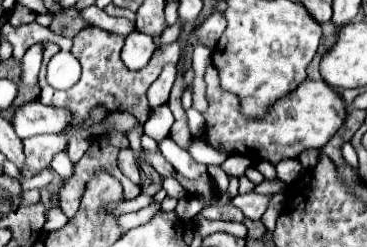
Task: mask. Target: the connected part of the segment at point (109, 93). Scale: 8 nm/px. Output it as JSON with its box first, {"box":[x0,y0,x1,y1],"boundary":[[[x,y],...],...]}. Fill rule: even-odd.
{"box":[39,27,179,123],"boundary":[[[85,27],[75,35],[75,43],[71,47],[71,53],[79,59],[79,63],[83,67],[81,79],[71,89],[57,91],[47,83],[45,71],[47,71],[49,59],[59,51],[59,47],[53,43],[45,43],[43,47],[45,47],[45,55],[43,55],[43,65],[41,65],[41,73],[39,73],[39,85],[41,85],[39,101],[47,103],[47,105],[57,105],[57,107],[61,107],[61,105],[71,107],[75,111],[75,123],[81,121],[83,117],[89,117],[89,111],[95,105],[103,105],[109,111],[127,111],[127,113],[135,115],[139,121],[147,121],[151,109],[149,109],[145,93],[147,93],[149,85],[159,77],[165,63],[169,63],[169,61],[177,63],[177,59],[179,59],[179,43],[175,41],[169,47],[165,47],[163,51],[157,49],[147,67],[143,67],[139,71],[129,71],[119,57],[121,47],[123,47],[123,35],[107,33],[99,27]]]}

